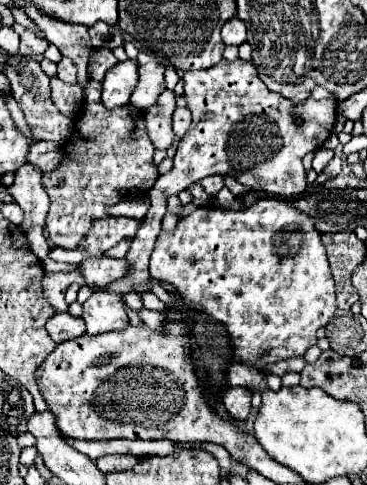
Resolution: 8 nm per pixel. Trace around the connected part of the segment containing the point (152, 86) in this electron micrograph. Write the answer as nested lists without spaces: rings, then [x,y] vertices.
[[[148,53],[138,55],[138,75],[140,81],[136,85],[136,91],[130,97],[130,103],[138,109],[148,109],[156,103],[160,93],[166,89],[164,81],[164,65],[158,63]]]

